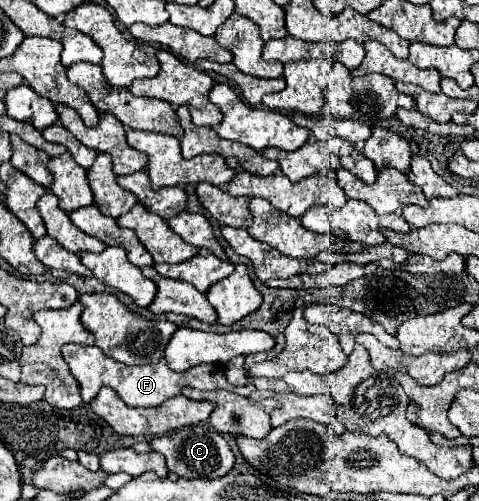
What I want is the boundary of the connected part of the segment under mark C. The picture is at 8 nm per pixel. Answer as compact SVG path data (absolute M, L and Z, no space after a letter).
M208 423L184 427L172 435L156 437L156 439L152 439L150 445L154 451L158 451L160 455L166 457L166 465L168 465L170 473L176 473L182 479L218 479L218 477L228 475L236 461L228 441L220 433L212 431L212 427Z

